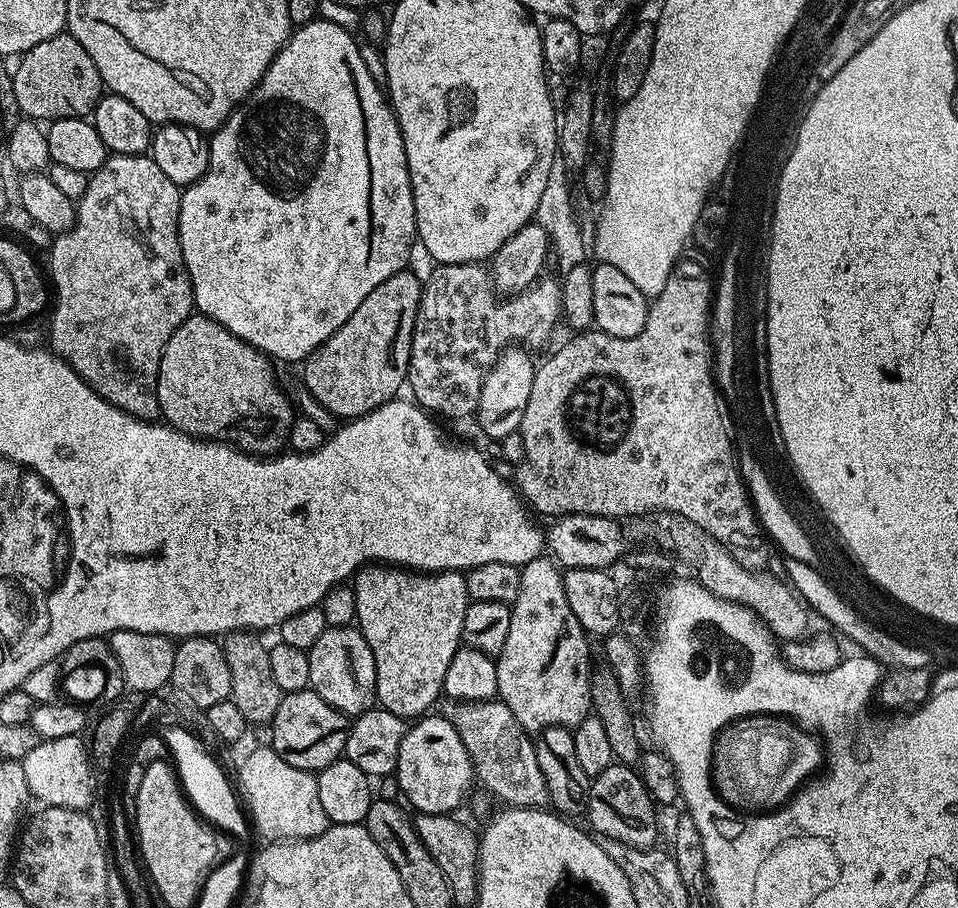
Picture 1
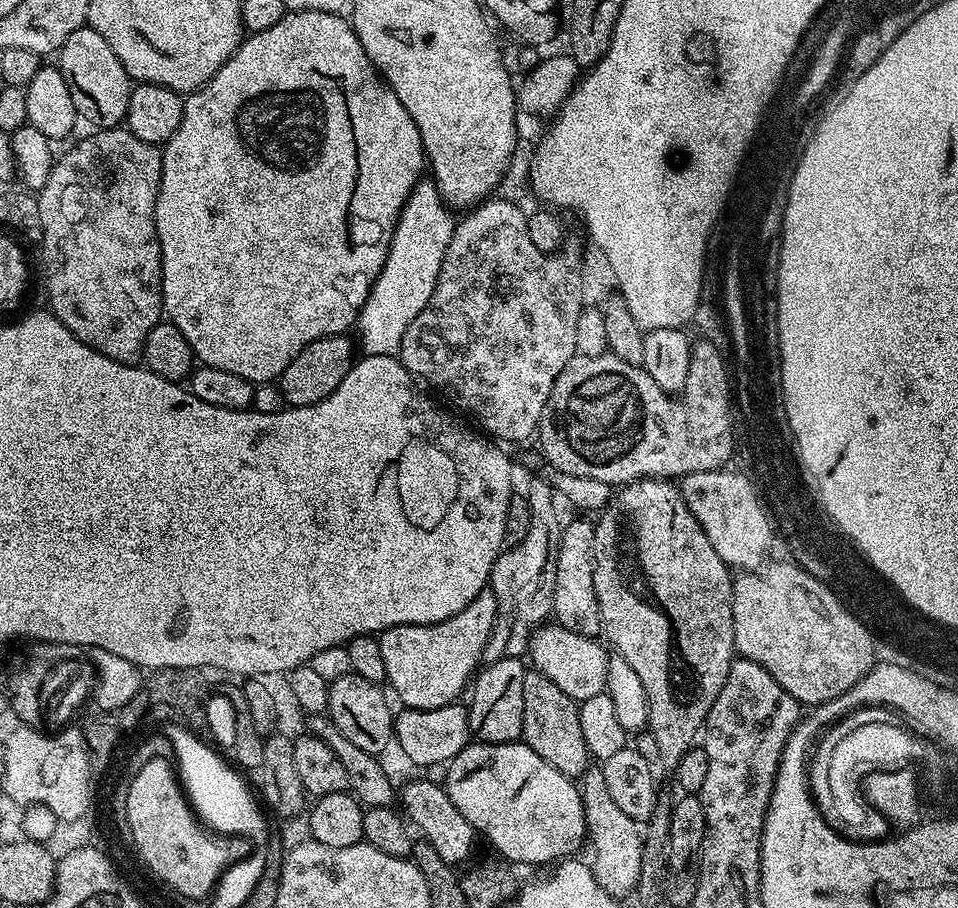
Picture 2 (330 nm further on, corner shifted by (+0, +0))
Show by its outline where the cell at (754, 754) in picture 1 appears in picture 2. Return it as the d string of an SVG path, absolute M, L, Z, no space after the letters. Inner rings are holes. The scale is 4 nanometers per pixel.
M860 706L849 711L846 716L837 720L815 741L814 746L822 746L824 752L824 768L816 770L826 778L814 778L814 766L807 765L807 782L811 789L811 797L820 811L820 816L838 833L846 830L854 834L854 841L873 843L883 839L882 820L878 813L865 811L861 807L860 799L856 800L856 778L865 769L873 768L874 764L893 764L912 756L915 751L917 737L903 728L903 723L895 724L892 721L893 713L883 706ZM870 828L872 832L858 832Z

